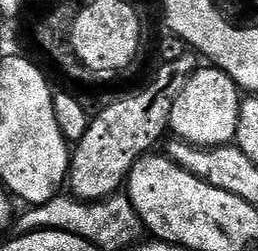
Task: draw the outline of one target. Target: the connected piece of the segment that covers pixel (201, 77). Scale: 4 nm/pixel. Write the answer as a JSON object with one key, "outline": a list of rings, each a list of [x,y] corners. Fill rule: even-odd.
{"outline":[[[204,65],[197,69],[186,81],[182,93],[178,93],[178,101],[174,101],[174,109],[170,109],[170,131],[181,143],[193,143],[196,147],[226,147],[236,142],[238,119],[242,102],[241,88],[219,67]]]}

